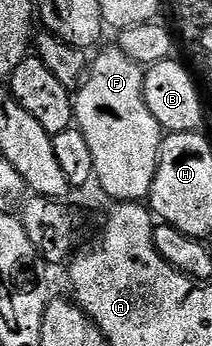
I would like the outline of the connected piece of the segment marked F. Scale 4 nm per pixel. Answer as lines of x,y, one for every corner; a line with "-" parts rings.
117,46
107,48
89,64
89,75
74,93
74,123
85,134
89,150
93,154
95,180
103,187
103,192
115,202
143,202
150,197
153,178
159,165
159,148
163,145
163,127
149,114
149,106
143,93
144,69
134,64

